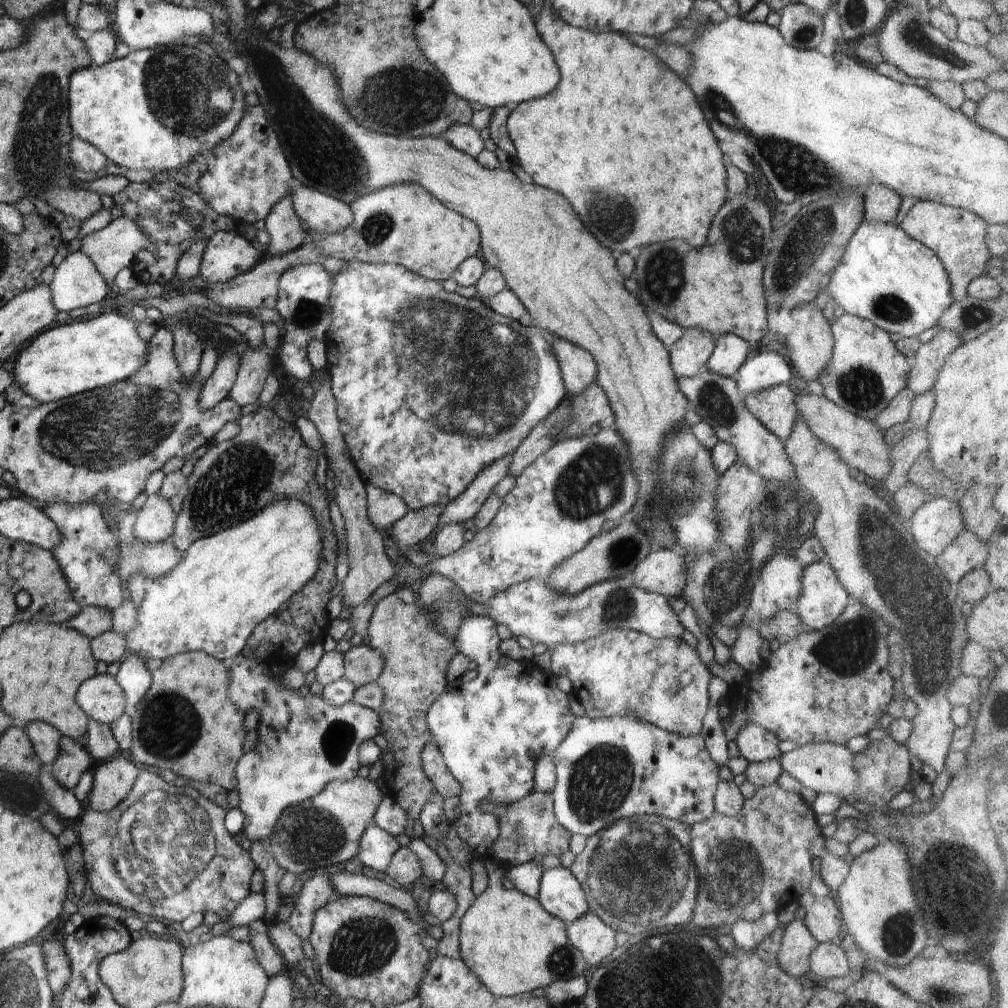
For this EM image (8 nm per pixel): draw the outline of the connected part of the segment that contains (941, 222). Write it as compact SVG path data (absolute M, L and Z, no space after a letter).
M917 201L908 210L900 226L910 238L921 242L940 258L952 286L954 301L966 298L967 286L985 274L986 262L991 258L986 246L987 224L984 220L963 208L932 201Z

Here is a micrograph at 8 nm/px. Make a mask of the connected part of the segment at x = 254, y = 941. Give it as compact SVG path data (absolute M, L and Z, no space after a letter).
M264 919L254 920L252 924L248 924L250 930L249 942L252 944L252 950L254 950L256 959L260 962L260 966L264 968L264 972L270 979L288 967L285 964L283 955L272 945L268 937L269 927Z

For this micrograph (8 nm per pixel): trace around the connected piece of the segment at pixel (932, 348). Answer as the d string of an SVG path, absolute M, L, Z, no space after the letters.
M938 329L930 342L920 345L916 351L915 362L908 373L908 388L916 395L930 391L936 384L940 370L962 340L954 330Z

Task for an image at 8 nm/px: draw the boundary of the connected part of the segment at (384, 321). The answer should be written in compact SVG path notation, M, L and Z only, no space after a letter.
M347 261L347 263L342 272L332 275L332 290L330 290L330 298L328 298L332 324L330 324L328 332L324 334L323 342L328 356L326 369L331 378L340 430L349 456L365 485L370 483L376 488L396 494L398 498L404 500L404 504L408 506L409 510L418 510L426 508L426 506L436 506L436 504L444 506L458 498L484 468L492 465L492 462L499 461L503 456L512 454L520 446L520 442L530 434L532 428L546 418L568 396L560 372L560 362L552 351L552 344L547 339L544 340L544 332L536 334L536 328L525 327L519 321L496 314L478 296L464 298L453 291L448 291L443 283L418 276L397 264L372 264L356 261Z

